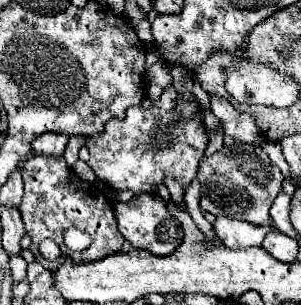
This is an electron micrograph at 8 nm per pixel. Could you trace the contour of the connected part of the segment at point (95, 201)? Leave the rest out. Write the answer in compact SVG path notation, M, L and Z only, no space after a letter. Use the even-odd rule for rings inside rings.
M31 156L23 162L21 168L23 182L25 182L25 194L19 206L21 218L25 222L25 232L31 236L31 252L35 254L35 260L41 266L47 266L47 270L55 272L67 258L73 262L91 262L105 258L107 254L121 252L121 244L125 238L117 230L117 220L113 214L113 202L95 186L81 184L75 188L75 172L65 164L63 158L51 158L51 156ZM69 228L79 228L85 234L93 238L91 246L83 252L73 252L63 244L63 232ZM41 240L53 240L61 248L61 256L57 260L47 260L39 252Z

